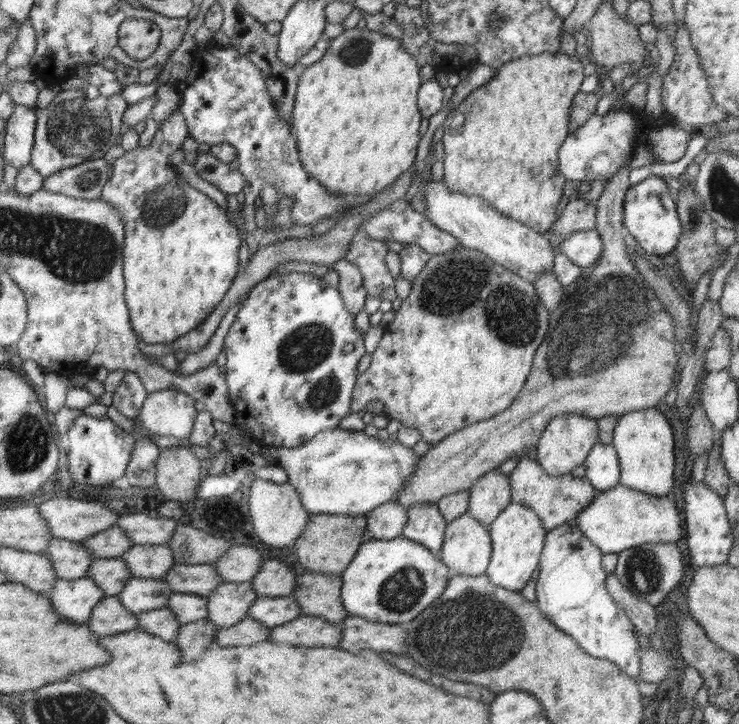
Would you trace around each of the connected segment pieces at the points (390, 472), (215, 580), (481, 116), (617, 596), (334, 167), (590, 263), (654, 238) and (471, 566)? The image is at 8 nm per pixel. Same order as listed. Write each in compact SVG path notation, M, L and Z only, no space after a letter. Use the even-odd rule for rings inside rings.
M339 426L320 431L303 445L286 448L261 445L260 454L273 465L281 467L288 476L288 484L298 491L302 506L310 514L318 515L368 515L368 512L382 504L394 501L402 491L412 473L416 471L418 457L413 449L391 440L380 441L377 436L370 437L363 431L348 431Z
M178 564L166 573L162 581L173 590L186 594L208 597L224 580L216 572L214 564Z
M562 51L522 56L502 64L488 82L453 107L444 122L443 183L452 192L481 196L505 217L547 234L557 220L556 206L562 200L565 181L558 170L558 151L570 134L572 99L580 91L582 80L584 74L579 57Z
M614 573L606 575L605 585L614 603L628 615L636 630L646 634L648 638L649 634L656 632L657 620L654 606L638 600L638 597L624 588L624 585L616 578Z
M366 27L344 30L340 36L330 40L328 51L312 66L306 67L306 72L299 77L295 103L293 108L292 135L297 142L297 151L302 166L325 188L326 191L344 196L379 193L383 188L392 184L401 174L409 171L416 160L416 149L421 140L420 124L422 116L417 105L417 94L421 85L420 67L416 60L402 48L398 39L389 38L372 32Z
M594 228L568 235L559 244L556 252L562 253L574 264L583 267L585 271L589 271L594 268L595 262L600 258L602 249L602 239Z
M650 176L636 185L630 185L623 202L623 226L632 234L640 248L651 256L664 256L675 249L682 234L682 225L676 203L668 193L668 185L657 176Z
M462 514L446 525L444 546L436 555L449 569L451 574L480 576L484 575L491 559L491 534L489 529L470 514Z

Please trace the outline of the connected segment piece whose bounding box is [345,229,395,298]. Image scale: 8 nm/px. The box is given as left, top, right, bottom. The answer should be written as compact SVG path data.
M363 229L352 237L345 259L360 272L368 295L380 298L384 288L394 286L395 278L384 261L387 251L384 243L366 236Z

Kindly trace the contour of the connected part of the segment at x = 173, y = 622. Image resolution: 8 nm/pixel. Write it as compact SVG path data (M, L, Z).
M168 607L149 610L136 615L136 622L144 632L170 643L174 642L181 626L172 613Z

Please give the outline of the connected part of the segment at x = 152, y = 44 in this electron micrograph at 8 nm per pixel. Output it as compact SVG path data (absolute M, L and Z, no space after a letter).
M130 18L120 24L118 44L126 55L136 60L149 59L157 52L160 42L160 28L150 20Z

